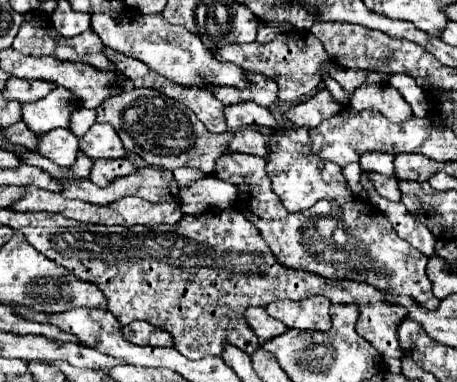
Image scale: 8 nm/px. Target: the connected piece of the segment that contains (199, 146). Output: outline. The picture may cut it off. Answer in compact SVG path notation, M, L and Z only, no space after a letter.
M127 82L119 94L111 96L111 100L103 100L95 112L97 122L107 122L117 130L127 152L139 154L149 166L167 170L189 166L213 174L217 160L227 152L227 144L233 136L233 132L207 132L199 118L183 104L153 88L137 88L131 82Z

